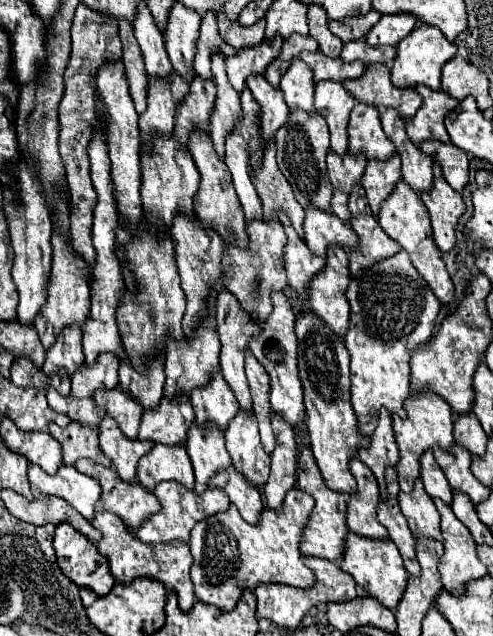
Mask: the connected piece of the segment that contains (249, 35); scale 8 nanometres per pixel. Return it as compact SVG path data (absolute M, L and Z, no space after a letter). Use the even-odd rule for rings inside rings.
M226 16L218 18L218 32L224 42L228 42L234 50L260 46L264 40L264 20L256 22L250 28L240 26L238 22L230 22Z

